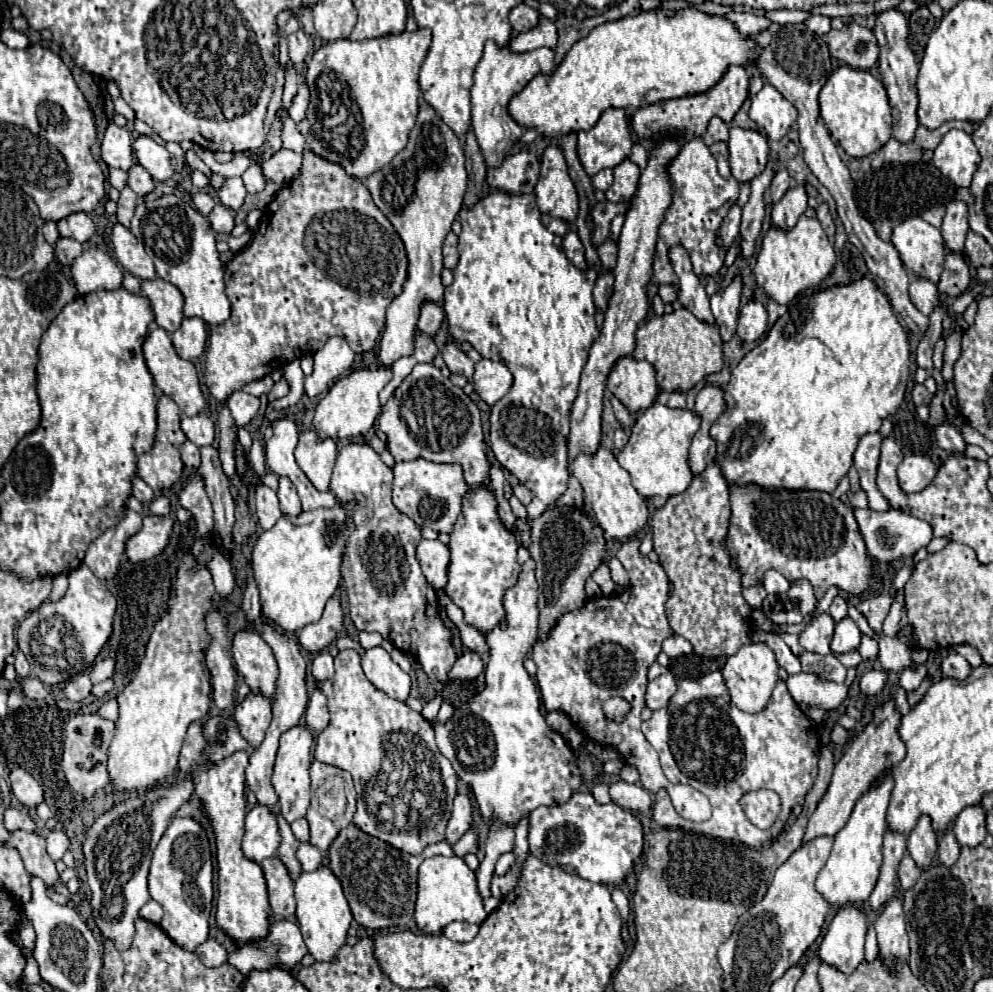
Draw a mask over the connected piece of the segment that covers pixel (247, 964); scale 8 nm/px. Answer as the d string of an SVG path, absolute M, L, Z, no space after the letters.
M281 920L281 922L271 924L271 928L269 928L265 938L241 944L235 952L231 952L229 954L229 964L235 966L243 976L249 976L253 970L265 972L265 970L273 970L273 968L281 968L281 970L289 972L289 970L293 970L301 962L301 958L305 954L307 954L307 946L303 942L299 926L295 922Z

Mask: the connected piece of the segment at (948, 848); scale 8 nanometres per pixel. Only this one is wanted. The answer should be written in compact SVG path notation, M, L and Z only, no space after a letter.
M947 830L945 834L939 836L939 850L937 850L937 854L939 854L939 864L941 866L951 868L957 862L959 852L961 852L961 848L959 848L957 840L953 840L953 832L951 830Z

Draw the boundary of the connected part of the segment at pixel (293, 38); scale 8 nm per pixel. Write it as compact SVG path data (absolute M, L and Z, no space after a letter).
M297 30L297 32L293 32L287 38L287 46L289 46L289 58L293 60L297 70L303 68L305 58L311 52L311 40L309 40L309 36L303 30Z

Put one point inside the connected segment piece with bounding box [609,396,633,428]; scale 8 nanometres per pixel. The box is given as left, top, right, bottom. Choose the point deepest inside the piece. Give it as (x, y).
(621, 414)

